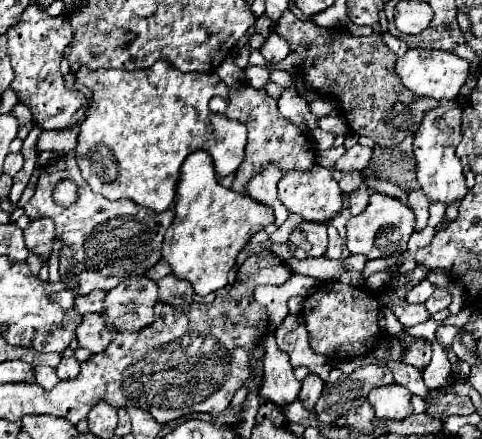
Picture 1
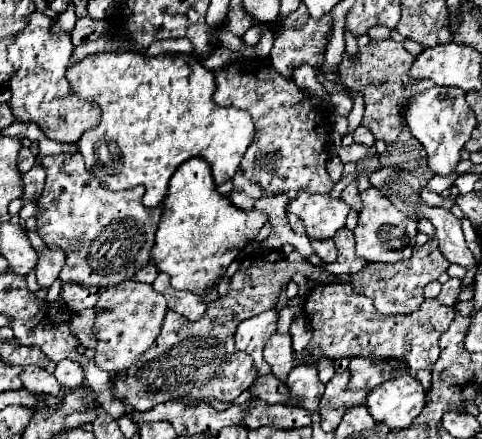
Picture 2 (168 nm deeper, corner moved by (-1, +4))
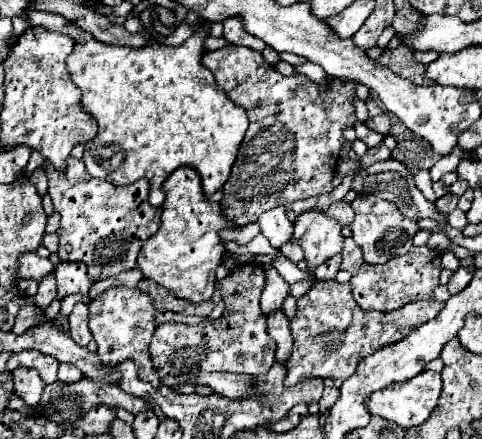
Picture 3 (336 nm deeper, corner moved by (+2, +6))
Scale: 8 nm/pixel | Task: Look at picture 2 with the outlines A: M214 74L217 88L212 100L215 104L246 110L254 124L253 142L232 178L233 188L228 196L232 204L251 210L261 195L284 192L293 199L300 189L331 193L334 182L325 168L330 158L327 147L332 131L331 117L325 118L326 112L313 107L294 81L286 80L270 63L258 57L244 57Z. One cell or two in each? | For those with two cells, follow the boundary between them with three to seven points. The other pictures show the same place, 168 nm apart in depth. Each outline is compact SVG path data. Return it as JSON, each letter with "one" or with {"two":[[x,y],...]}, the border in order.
{"A":"one"}

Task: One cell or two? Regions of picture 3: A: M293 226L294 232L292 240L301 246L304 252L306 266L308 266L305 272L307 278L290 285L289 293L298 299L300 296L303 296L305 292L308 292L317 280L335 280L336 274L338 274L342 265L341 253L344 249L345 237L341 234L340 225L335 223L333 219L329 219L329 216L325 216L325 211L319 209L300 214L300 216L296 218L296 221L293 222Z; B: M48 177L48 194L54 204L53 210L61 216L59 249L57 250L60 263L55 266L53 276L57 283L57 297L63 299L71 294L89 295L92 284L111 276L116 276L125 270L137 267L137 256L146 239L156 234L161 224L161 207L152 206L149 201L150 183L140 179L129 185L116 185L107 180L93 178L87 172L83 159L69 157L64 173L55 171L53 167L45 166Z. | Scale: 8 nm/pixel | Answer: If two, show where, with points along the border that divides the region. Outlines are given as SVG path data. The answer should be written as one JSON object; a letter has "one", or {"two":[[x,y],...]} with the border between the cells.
{"A":{"two":[[340,255],[332,256],[315,269],[314,274],[317,279]]},"B":{"two":[[60,261],[79,260],[86,267],[86,275],[92,283]]}}

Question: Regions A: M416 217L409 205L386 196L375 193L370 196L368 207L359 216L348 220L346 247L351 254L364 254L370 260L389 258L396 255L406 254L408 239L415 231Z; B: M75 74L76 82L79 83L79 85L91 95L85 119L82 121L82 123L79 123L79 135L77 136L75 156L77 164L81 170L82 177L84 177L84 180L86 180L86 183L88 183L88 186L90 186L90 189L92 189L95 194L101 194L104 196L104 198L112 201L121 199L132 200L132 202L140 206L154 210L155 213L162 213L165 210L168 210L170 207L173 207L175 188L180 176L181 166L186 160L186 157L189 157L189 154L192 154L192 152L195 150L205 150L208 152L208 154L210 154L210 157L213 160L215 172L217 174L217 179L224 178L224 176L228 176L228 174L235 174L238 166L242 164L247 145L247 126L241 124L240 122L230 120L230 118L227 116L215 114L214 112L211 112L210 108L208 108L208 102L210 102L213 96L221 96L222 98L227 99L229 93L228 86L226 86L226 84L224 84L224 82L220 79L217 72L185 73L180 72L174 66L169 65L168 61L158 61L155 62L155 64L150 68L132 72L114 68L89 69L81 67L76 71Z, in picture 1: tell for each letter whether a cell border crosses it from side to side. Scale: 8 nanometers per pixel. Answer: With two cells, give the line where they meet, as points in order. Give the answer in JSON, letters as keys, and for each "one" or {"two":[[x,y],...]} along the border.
{"A":"one","B":"one"}

